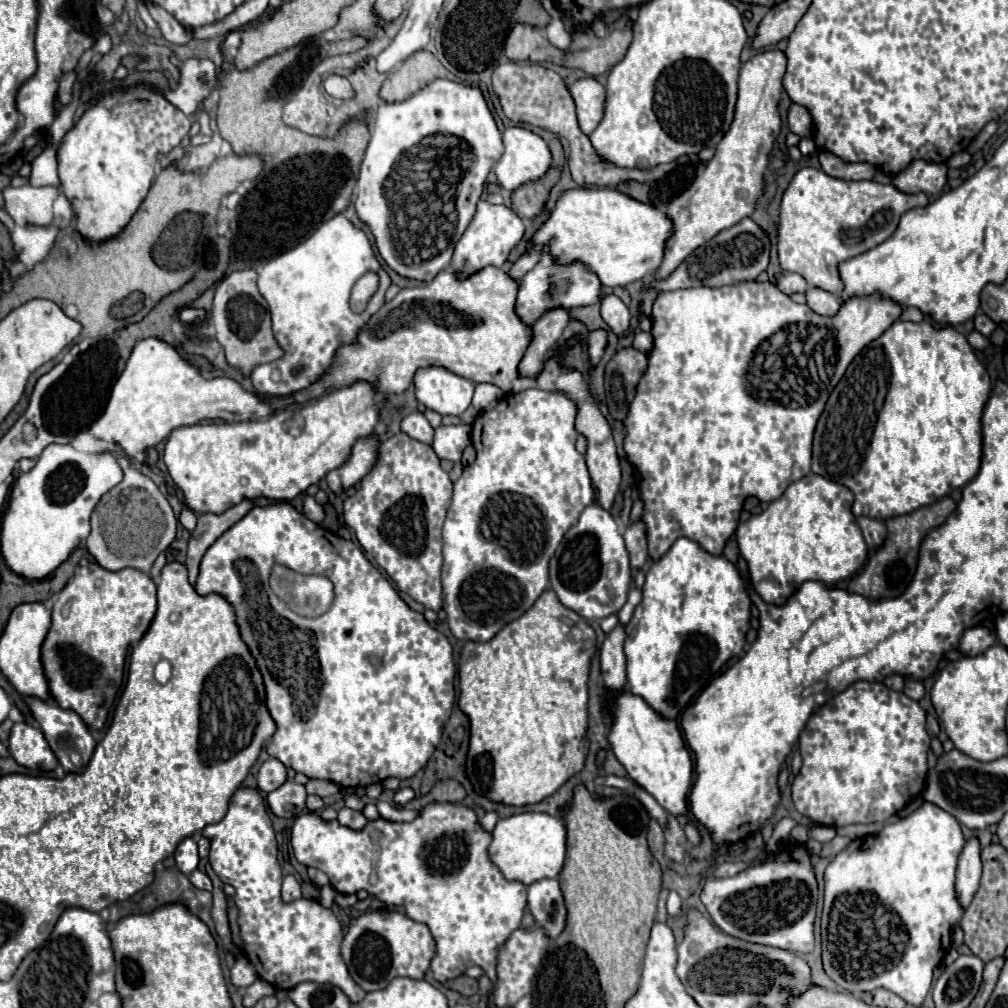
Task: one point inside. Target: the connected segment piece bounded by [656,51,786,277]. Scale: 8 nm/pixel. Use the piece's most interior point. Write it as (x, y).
(727, 189)

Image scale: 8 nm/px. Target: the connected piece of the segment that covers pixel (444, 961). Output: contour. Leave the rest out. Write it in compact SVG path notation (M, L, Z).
M434 801L424 805L414 821L398 823L378 817L368 821L360 831L348 829L336 819L324 821L318 813L306 813L296 819L290 843L296 851L296 859L306 867L324 871L338 893L350 895L366 889L388 907L400 907L410 919L426 923L436 941L436 955L430 963L436 981L444 983L460 977L462 969L466 971L472 965L482 967L484 973L496 981L496 953L510 933L520 927L526 907L526 885L504 879L500 869L490 861L488 845L492 843L492 833L482 829L474 809Z

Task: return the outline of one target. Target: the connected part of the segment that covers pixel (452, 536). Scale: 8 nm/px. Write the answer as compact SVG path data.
M526 389L522 393L512 393L506 395L498 401L498 405L492 411L482 413L474 425L472 425L472 445L476 449L476 461L468 467L464 467L460 479L454 483L454 495L452 495L452 505L448 509L448 517L444 521L442 527L443 537L443 566L441 572L442 593L444 596L444 611L448 615L448 625L450 631L456 639L466 639L466 641L476 641L476 643L484 643L490 641L506 623L518 619L524 611L528 611L534 601L546 591L550 579L548 579L548 563L556 551L556 547L560 545L560 541L564 539L566 531L576 525L580 513L584 511L584 507L592 505L596 501L594 489L592 489L592 481L586 469L586 461L584 455L580 455L576 451L576 439L578 439L578 431L574 427L574 419L576 419L576 401L572 401L570 397L566 397L564 393L556 393L556 391L542 391L542 389Z

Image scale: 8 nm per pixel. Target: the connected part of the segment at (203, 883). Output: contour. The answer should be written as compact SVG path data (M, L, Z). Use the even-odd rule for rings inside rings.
M194 871L194 873L190 875L190 881L192 881L192 885L194 885L196 889L212 891L212 883L210 883L208 875L206 875L206 873L202 873L202 871Z

